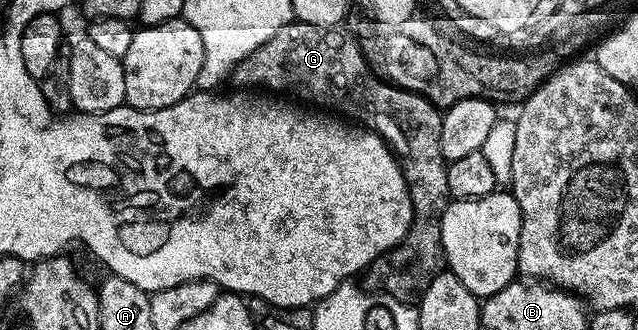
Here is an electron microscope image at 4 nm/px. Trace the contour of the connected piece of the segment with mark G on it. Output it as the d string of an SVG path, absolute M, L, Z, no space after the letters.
M292 21L280 28L280 32L276 32L276 36L268 40L268 44L262 44L256 52L242 60L234 68L232 78L233 81L238 81L242 85L239 87L242 88L261 88L266 92L287 90L291 99L314 108L325 108L343 119L353 120L385 140L387 146L393 150L398 165L402 167L406 187L410 190L410 199L414 205L414 224L399 246L393 246L388 253L382 254L371 266L366 267L364 286L367 291L379 290L379 295L417 304L422 301L428 284L432 284L432 280L436 280L438 273L446 266L446 253L442 243L442 217L452 199L448 192L448 163L440 152L442 114L439 107L434 106L427 98L421 98L411 90L401 90L393 82L379 78L371 70L357 41L349 33L341 34L340 31L338 28Z

